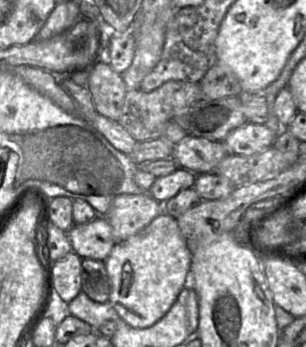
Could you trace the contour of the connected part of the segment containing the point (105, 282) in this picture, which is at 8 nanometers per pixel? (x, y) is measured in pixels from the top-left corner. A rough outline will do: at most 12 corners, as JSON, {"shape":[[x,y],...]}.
{"shape":[[83,258],[81,291],[108,302],[111,286],[104,261]]}

